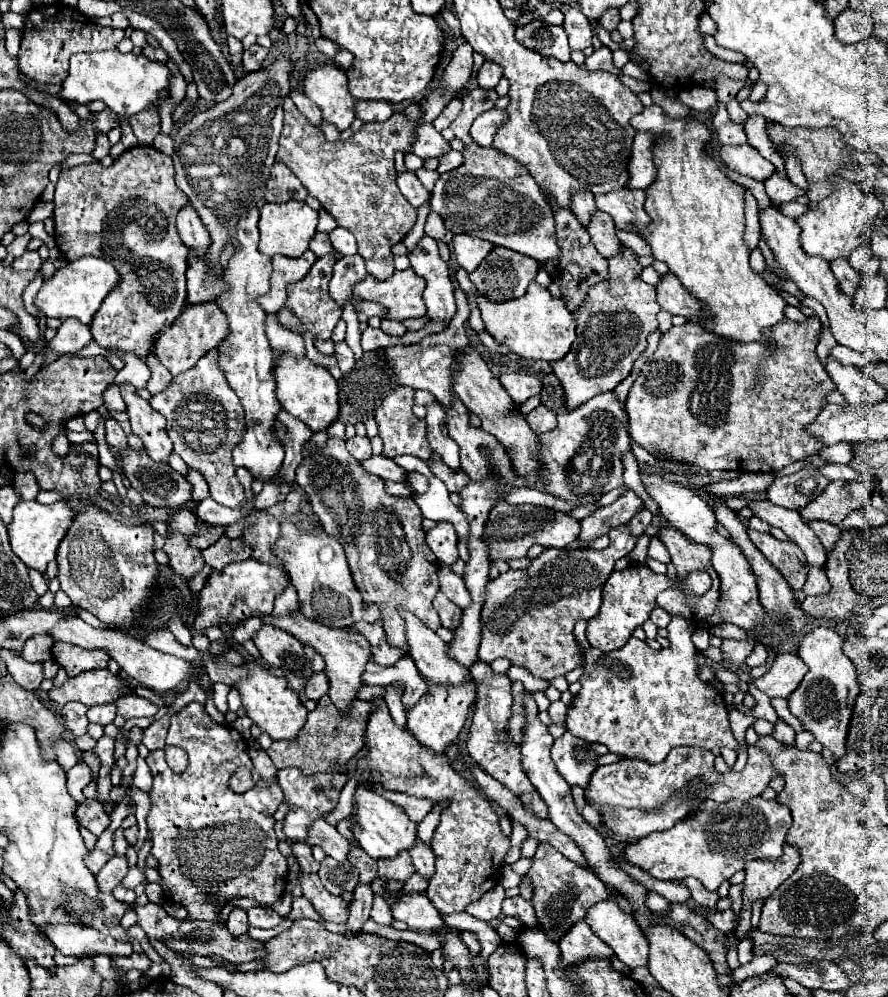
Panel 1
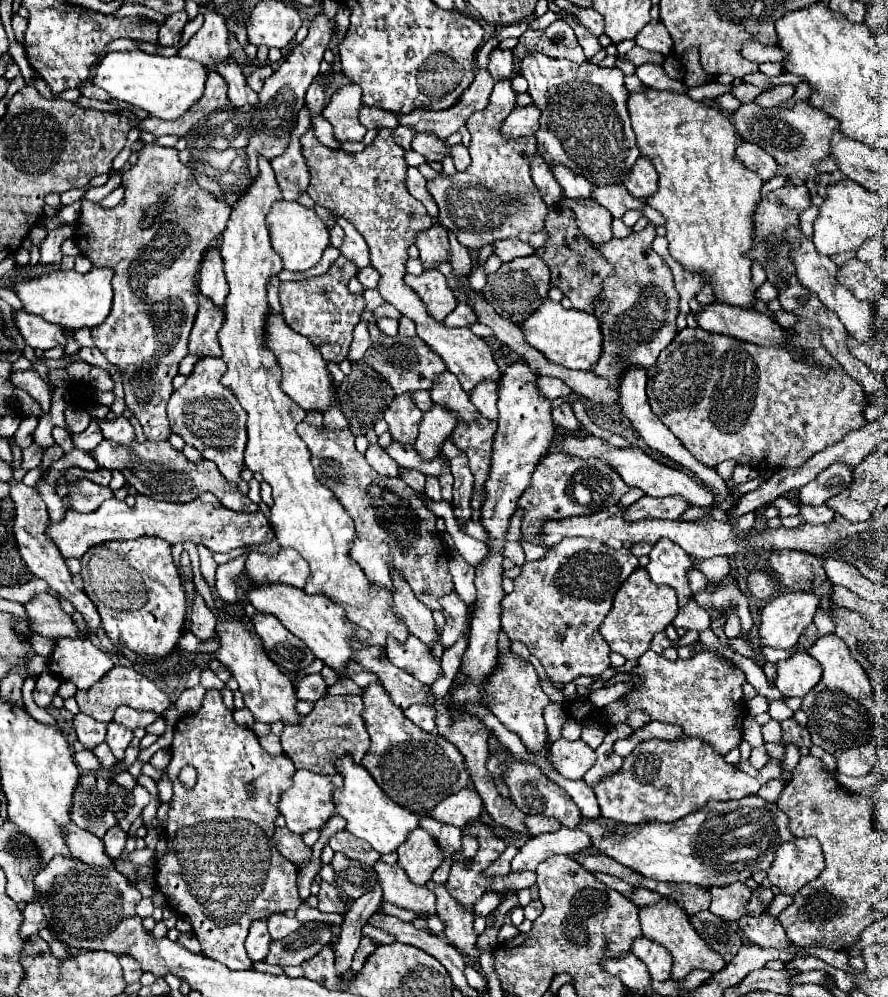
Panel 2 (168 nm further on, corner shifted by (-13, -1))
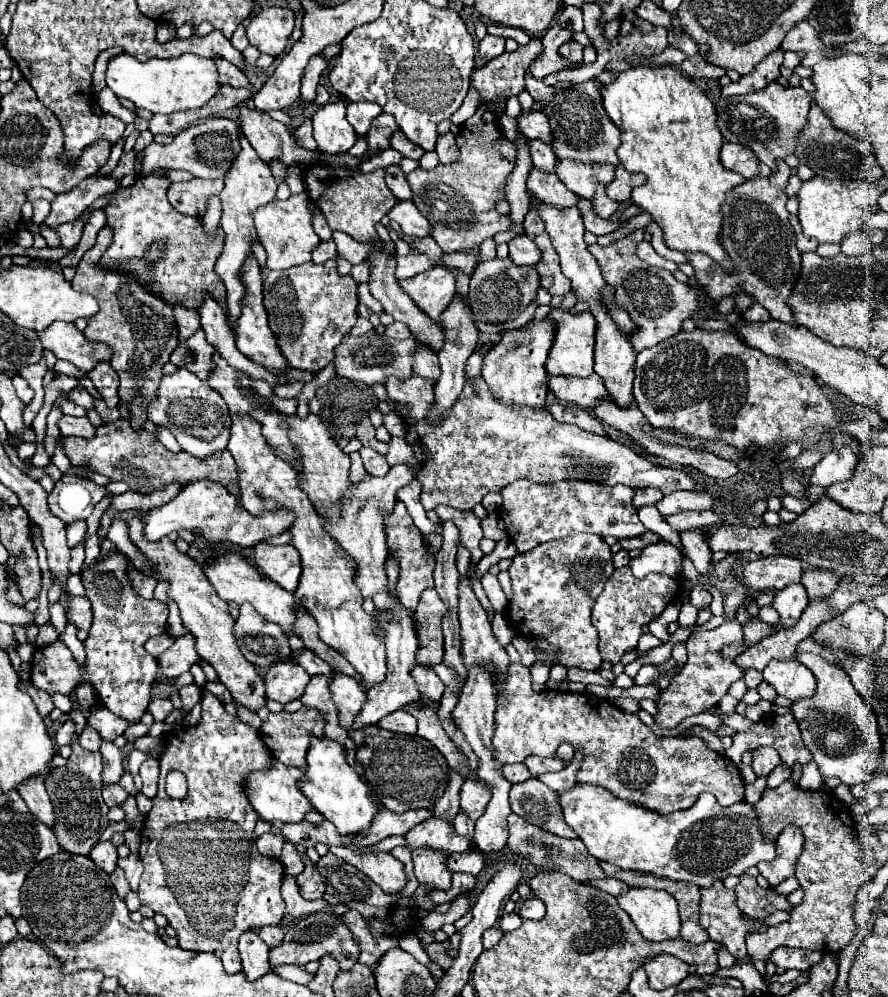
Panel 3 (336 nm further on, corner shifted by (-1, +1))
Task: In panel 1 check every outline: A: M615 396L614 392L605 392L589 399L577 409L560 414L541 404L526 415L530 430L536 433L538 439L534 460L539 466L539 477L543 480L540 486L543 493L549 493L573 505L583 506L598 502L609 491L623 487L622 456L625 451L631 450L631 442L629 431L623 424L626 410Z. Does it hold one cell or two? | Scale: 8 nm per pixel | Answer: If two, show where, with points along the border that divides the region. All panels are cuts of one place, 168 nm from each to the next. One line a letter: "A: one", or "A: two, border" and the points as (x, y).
A: two, border (556, 414), (556, 425), (550, 430), (536, 435)

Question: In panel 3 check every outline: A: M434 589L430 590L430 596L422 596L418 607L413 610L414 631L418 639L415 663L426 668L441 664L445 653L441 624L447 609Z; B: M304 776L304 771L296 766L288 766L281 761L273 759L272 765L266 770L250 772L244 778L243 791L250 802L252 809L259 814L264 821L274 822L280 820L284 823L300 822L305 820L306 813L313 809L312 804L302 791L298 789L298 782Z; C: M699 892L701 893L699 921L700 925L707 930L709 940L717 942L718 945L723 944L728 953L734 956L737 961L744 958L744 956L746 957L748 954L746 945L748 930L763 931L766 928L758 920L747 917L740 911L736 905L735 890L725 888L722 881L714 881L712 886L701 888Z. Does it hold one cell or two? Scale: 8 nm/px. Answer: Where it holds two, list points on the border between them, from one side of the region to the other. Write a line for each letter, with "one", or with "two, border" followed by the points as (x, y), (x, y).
A: one
B: one
C: one

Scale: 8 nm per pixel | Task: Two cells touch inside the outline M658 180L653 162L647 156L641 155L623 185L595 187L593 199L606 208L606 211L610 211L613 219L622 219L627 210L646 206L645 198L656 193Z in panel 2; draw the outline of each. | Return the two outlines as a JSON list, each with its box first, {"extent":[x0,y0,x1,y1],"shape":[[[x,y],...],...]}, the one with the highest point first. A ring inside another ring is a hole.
[{"extent":[624,156,658,199],"shape":[[[639,156],[631,168],[630,177],[624,181],[630,195],[637,199],[645,199],[655,194],[658,186],[658,173],[647,156]]]},{"extent":[593,184,646,219],"shape":[[[621,184],[595,187],[593,199],[606,208],[606,211],[610,211],[613,219],[622,219],[627,210],[642,209],[646,206],[645,199],[634,198]]]}]

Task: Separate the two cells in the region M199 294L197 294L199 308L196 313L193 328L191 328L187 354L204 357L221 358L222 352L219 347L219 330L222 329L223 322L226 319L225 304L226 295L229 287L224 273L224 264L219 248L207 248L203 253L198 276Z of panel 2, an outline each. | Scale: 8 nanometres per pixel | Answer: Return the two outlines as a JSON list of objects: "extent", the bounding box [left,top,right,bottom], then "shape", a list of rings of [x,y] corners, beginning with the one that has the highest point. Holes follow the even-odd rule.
[{"extent":[198,248,229,307],"shape":[[[207,248],[203,253],[198,276],[199,293],[211,299],[217,307],[223,307],[229,287],[219,248]]]},{"extent":[187,294,226,358],"shape":[[[197,294],[199,308],[196,313],[193,328],[191,328],[187,354],[204,357],[221,358],[222,352],[219,347],[219,330],[222,329],[226,319],[224,307],[217,307],[211,303],[211,299]]]}]

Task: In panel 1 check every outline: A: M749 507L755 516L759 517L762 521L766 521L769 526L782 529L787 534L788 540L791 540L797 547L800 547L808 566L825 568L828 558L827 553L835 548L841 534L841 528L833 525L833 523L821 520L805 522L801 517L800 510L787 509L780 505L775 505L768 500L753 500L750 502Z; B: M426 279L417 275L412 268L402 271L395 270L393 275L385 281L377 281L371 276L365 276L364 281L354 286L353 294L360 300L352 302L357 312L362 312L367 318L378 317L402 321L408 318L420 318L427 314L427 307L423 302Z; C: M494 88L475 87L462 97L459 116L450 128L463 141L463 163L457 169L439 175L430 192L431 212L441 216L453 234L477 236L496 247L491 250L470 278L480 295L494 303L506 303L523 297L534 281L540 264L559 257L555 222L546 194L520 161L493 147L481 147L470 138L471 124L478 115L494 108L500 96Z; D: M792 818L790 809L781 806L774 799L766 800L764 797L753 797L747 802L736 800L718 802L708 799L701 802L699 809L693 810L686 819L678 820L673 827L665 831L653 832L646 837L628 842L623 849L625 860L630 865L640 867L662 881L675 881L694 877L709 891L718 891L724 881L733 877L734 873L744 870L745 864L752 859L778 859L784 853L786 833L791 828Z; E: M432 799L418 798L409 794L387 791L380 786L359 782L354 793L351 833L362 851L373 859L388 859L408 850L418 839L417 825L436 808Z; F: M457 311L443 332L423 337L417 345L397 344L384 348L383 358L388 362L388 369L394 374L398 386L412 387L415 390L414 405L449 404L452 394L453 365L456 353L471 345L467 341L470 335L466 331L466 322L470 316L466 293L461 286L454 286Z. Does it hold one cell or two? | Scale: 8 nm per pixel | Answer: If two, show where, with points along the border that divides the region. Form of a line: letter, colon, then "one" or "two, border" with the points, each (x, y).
A: two, border (806, 522), (816, 537), (827, 552)
B: two, border (360, 300), (366, 299), (378, 302), (387, 310), (385, 313), (386, 317)
C: two, border (496, 246), (515, 250), (527, 257), (534, 258), (539, 264)
D: one
E: two, border (369, 788), (381, 793), (396, 804), (411, 820), (417, 823)
F: two, border (415, 390), (428, 390), (438, 403)

